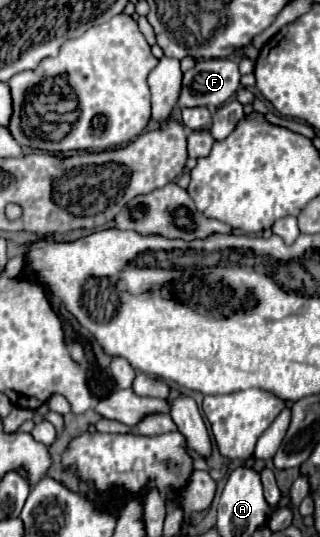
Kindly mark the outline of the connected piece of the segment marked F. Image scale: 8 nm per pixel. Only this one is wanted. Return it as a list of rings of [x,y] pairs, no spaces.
[[[230,59],[198,61],[184,73],[178,107],[218,109],[236,95],[240,87],[238,65]]]

